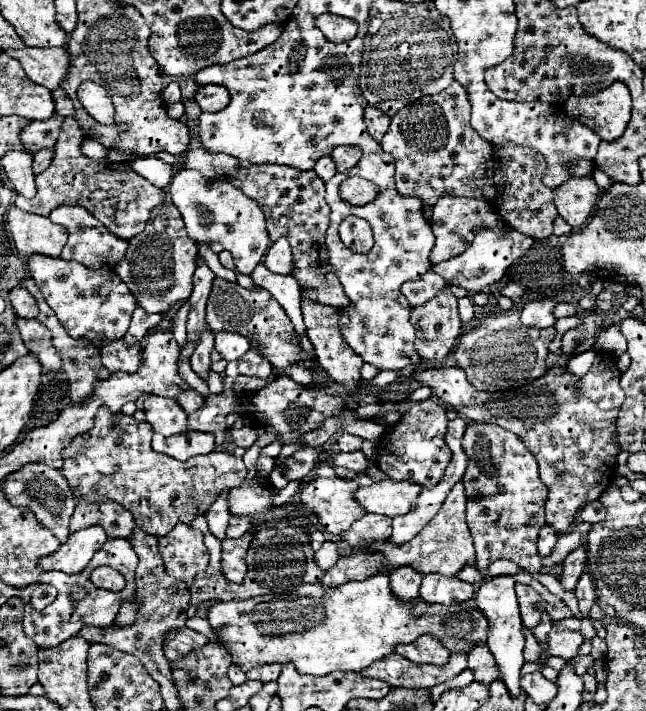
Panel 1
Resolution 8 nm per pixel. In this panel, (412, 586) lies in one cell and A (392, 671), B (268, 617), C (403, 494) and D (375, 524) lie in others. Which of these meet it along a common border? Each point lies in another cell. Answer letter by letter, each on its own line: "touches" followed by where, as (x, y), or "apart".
A: apart
B: touches (397, 597)
C: apart
D: apart

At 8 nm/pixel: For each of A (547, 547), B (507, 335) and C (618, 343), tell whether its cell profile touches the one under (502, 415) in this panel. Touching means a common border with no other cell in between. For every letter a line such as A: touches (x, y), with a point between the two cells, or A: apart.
A: touches (553, 528)
B: touches (495, 390)
C: touches (608, 353)

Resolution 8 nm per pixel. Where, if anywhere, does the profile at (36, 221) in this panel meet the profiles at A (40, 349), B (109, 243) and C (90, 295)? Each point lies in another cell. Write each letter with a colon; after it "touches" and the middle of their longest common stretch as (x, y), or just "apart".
A: apart
B: touches (66, 231)
C: touches (44, 255)

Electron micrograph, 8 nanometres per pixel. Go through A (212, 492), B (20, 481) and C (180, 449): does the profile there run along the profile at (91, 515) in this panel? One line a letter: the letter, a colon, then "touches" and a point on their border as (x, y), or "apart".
A: touches (116, 503)
B: touches (71, 517)
C: apart

